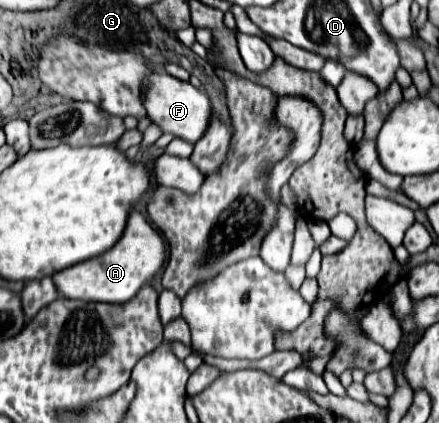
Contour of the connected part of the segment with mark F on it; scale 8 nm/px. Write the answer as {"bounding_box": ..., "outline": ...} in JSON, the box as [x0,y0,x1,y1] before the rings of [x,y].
{"bounding_box":[144,73,214,143],"outline":[[[154,73],[150,75],[150,79],[146,79],[144,103],[148,115],[152,117],[154,123],[158,123],[164,129],[164,133],[172,133],[188,143],[200,141],[214,117],[214,107],[206,91],[200,91],[192,83],[178,81],[166,73]]]}

